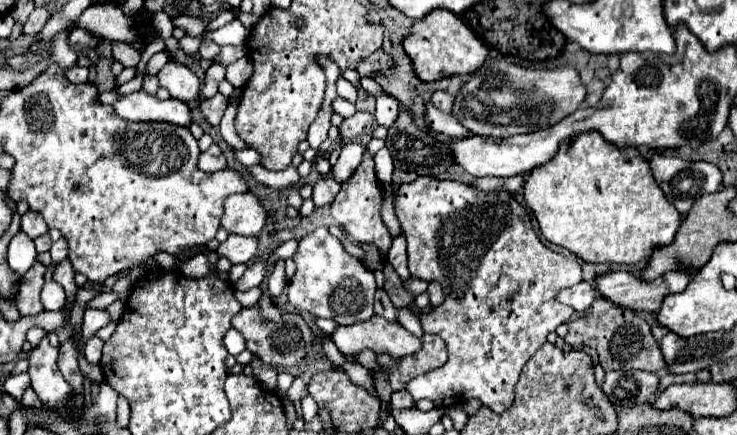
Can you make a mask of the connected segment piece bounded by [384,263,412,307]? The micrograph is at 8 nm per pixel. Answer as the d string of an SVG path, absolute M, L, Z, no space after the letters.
M384 263L384 275L386 275L384 291L388 293L392 305L394 307L408 307L408 305L412 305L412 293L408 293L404 289L402 279L398 277L398 273L392 269L390 263Z

